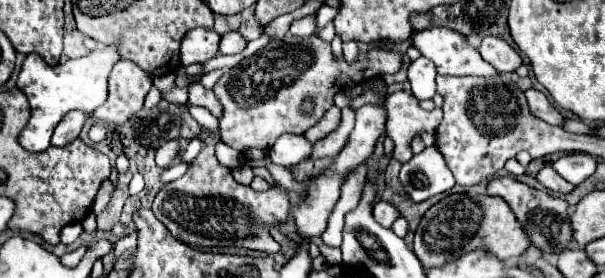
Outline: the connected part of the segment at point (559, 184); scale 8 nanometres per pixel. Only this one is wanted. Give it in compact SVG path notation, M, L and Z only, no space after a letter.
M543 166L543 168L537 172L537 180L539 180L545 188L555 190L555 192L561 192L561 194L571 192L571 190L575 188L573 184L569 184L567 180L563 180L551 166Z

